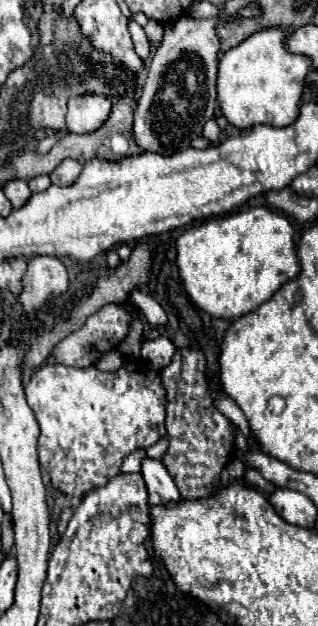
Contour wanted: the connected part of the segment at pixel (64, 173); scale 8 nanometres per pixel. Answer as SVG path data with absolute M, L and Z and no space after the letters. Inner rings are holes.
M68 158L60 166L56 166L56 170L50 174L50 180L56 186L70 186L70 184L74 184L78 180L80 170L82 170L82 164Z

